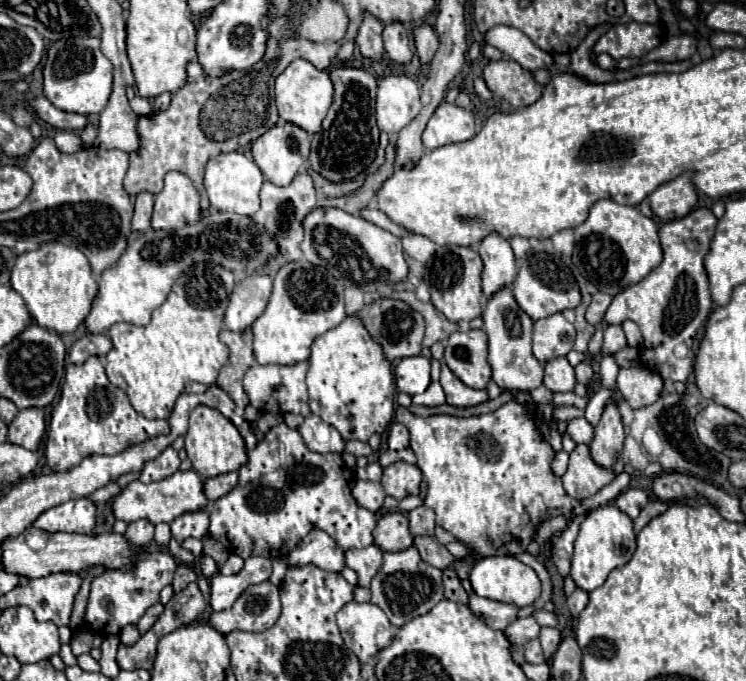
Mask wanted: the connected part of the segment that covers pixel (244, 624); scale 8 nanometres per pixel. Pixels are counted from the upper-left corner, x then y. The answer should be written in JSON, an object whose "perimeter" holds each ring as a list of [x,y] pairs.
{"perimeter":[[[263,582],[249,586],[237,598],[231,610],[213,612],[209,616],[209,622],[221,634],[229,634],[233,630],[261,632],[271,628],[279,618],[279,614],[281,614],[279,588],[273,586],[271,582]]]}

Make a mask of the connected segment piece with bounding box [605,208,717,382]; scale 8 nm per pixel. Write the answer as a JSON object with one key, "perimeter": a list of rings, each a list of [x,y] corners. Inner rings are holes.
{"perimeter":[[[695,208],[687,216],[667,222],[659,230],[663,262],[641,282],[619,292],[605,312],[607,324],[633,320],[641,328],[641,362],[663,380],[685,382],[693,368],[693,340],[713,308],[703,260],[711,248],[715,228],[717,218],[709,208]]]}

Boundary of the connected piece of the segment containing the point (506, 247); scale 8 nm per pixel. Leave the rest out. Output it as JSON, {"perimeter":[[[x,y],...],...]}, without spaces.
{"perimeter":[[[491,232],[479,244],[479,256],[485,264],[483,268],[483,296],[489,298],[499,288],[513,284],[517,278],[517,260],[507,238]]]}

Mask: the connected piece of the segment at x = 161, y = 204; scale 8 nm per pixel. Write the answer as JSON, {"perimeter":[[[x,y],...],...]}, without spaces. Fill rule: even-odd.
{"perimeter":[[[181,172],[165,176],[163,190],[155,196],[155,210],[151,226],[155,230],[183,228],[199,220],[199,192],[193,182]]]}

